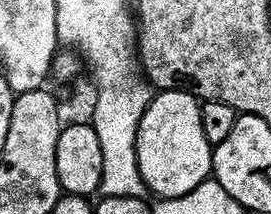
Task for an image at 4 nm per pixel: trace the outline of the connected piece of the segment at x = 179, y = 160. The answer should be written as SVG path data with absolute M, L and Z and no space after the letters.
M160 90L152 97L151 103L139 121L135 151L137 164L147 185L148 191L159 198L176 198L185 196L197 188L197 184L208 181L212 173L211 156L213 147L205 140L205 132L201 129L201 102L187 90Z

